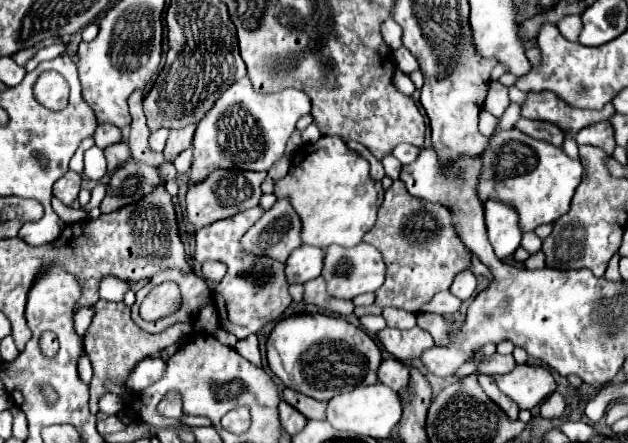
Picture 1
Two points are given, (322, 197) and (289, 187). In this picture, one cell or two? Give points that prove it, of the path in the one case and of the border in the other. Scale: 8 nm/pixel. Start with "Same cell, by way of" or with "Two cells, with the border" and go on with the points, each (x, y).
Same cell, by way of (305, 185)

